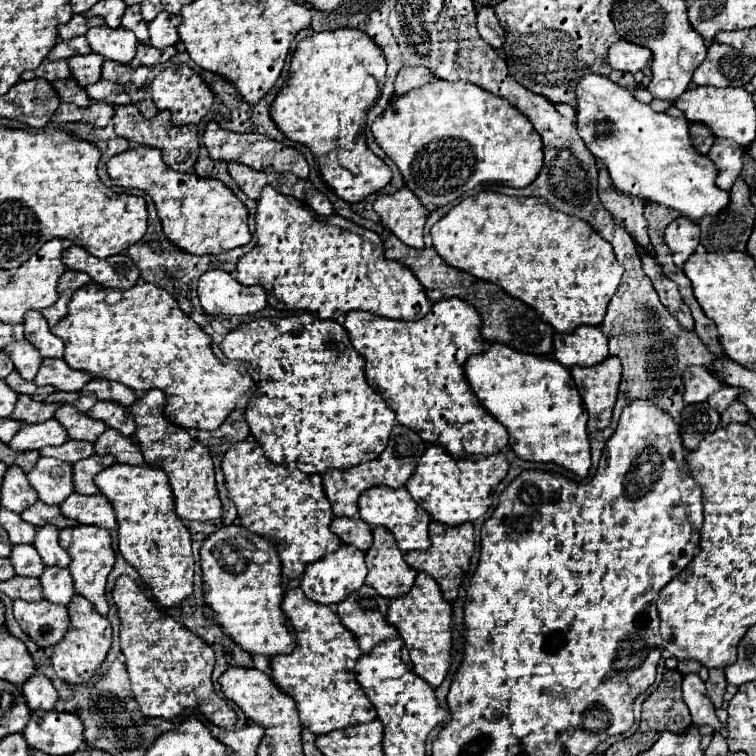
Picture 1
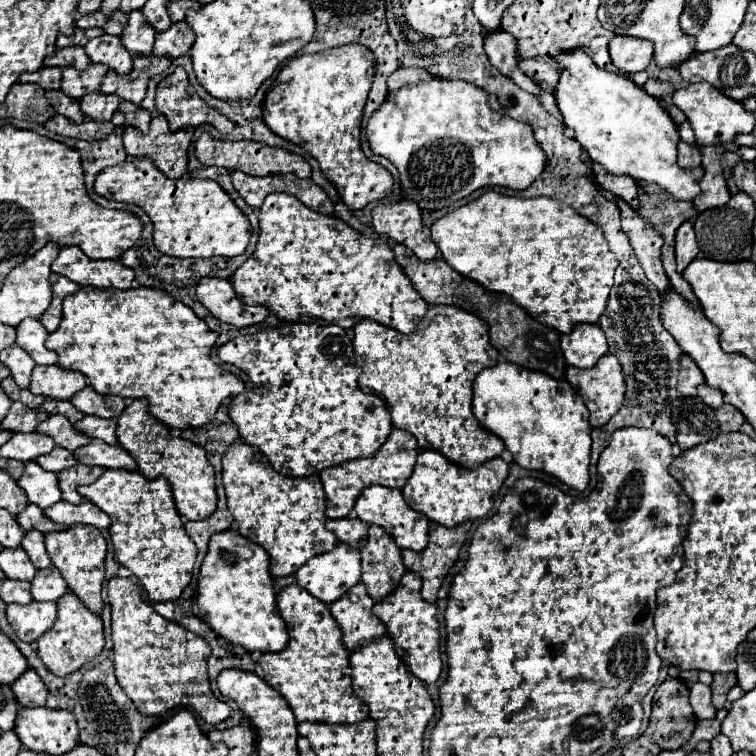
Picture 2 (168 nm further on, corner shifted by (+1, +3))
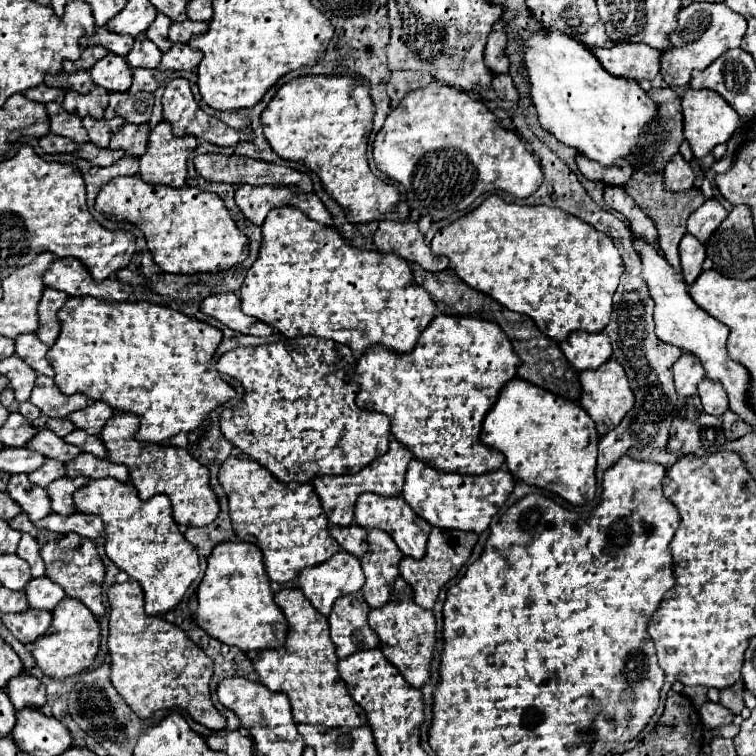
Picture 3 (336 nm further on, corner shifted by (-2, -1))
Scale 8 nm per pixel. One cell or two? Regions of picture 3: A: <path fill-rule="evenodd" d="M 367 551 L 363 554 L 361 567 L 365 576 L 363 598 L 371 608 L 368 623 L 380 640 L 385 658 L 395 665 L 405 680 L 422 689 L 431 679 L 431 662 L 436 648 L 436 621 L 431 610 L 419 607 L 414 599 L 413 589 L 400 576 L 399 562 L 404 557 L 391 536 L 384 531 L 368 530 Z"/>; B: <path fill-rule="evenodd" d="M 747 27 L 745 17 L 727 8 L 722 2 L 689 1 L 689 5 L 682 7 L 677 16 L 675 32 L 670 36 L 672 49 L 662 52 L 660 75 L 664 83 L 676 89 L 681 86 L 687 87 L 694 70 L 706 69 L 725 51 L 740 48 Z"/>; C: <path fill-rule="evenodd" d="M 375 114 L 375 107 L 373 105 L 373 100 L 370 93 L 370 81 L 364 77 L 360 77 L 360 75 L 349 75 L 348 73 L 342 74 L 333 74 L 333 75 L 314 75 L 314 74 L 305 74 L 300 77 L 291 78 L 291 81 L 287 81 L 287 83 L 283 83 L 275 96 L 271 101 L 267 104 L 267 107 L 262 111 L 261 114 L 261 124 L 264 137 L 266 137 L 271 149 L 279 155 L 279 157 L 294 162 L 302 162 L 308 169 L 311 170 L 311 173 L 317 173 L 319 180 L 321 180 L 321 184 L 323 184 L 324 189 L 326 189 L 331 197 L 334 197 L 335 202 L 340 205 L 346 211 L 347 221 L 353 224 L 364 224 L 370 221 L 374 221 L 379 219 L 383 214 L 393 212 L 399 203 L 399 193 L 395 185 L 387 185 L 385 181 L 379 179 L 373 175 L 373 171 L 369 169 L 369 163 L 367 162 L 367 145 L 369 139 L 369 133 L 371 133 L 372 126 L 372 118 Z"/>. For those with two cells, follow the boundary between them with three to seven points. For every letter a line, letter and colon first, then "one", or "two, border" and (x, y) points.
A: two, border (399, 575), (393, 583), (389, 599), (380, 606), (372, 608)
B: one
C: one

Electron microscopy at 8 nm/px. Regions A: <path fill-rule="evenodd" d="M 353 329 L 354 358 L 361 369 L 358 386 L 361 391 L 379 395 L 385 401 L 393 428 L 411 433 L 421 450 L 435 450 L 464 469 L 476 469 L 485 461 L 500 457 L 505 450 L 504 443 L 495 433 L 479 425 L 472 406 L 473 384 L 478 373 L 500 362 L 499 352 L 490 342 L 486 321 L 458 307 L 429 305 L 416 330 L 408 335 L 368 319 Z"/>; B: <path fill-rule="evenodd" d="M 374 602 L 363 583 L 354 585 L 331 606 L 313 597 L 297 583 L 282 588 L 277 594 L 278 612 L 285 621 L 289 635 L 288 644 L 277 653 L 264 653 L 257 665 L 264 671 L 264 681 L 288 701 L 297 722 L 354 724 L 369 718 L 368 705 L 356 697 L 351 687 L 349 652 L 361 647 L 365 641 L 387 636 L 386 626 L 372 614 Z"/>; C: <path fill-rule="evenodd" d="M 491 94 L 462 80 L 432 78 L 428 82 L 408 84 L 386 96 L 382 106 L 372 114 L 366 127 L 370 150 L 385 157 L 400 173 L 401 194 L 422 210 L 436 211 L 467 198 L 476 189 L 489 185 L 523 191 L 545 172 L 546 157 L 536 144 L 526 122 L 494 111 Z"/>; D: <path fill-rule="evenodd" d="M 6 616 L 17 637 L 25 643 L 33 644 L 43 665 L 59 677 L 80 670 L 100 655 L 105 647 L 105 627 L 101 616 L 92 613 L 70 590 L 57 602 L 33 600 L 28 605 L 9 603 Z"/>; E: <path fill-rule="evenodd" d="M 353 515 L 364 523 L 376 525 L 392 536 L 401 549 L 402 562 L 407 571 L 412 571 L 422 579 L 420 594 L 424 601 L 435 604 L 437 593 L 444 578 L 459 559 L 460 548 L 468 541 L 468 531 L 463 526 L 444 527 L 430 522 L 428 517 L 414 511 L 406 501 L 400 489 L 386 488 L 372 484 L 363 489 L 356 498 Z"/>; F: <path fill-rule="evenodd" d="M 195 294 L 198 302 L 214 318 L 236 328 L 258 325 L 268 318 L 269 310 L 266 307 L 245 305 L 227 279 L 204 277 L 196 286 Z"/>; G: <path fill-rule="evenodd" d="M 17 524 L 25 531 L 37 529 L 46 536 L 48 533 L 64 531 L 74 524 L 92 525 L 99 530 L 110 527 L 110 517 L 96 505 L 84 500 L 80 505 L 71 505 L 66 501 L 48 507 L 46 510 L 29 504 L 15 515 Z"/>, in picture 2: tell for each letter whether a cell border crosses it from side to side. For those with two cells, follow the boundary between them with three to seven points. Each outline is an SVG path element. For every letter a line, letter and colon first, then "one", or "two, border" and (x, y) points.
A: one
B: two, border (329, 606), (329, 612), (341, 632), (341, 643), (348, 652)
C: one
D: two, border (57, 602), (55, 619), (47, 631), (34, 644)
E: two, border (431, 522), (428, 526), (428, 541), (422, 549), (418, 551), (409, 548), (401, 550)
F: one
G: two, border (43, 510), (43, 513), (48, 518), (66, 526)

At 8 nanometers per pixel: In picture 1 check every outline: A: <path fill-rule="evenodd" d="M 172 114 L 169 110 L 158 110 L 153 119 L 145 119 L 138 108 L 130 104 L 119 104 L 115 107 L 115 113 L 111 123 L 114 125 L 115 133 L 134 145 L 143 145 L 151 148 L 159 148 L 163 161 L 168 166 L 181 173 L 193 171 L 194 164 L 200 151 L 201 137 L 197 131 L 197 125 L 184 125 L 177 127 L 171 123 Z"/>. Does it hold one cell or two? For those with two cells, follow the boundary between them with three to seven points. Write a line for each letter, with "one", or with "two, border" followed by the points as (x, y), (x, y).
A: one

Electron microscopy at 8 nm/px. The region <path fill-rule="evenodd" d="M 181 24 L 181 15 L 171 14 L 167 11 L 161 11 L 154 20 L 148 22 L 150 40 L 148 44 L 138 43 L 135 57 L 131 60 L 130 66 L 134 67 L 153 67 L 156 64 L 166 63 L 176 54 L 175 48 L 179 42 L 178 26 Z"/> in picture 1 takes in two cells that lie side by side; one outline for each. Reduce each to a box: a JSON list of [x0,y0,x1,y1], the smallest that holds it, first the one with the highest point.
[[148,11,181,49],[130,43,177,67]]

